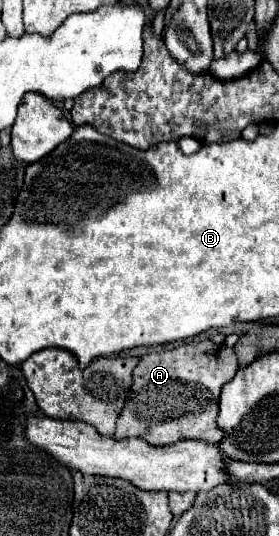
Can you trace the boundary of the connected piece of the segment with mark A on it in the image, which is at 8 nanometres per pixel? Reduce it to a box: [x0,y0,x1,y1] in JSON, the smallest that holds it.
[114,341,238,447]

